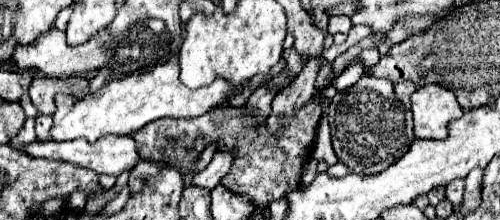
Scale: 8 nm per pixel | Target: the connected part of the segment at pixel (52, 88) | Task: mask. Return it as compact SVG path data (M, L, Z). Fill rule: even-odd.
M36 78L30 86L30 100L40 114L52 116L56 112L54 102L58 94L68 94L68 96L76 94L76 98L80 98L84 90L88 90L88 80L84 78L69 78L68 80Z

